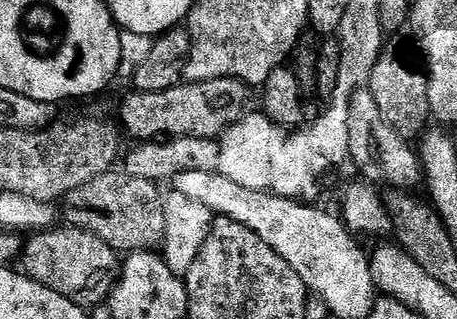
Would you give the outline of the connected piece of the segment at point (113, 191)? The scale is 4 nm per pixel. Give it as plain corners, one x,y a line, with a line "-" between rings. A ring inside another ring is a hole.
112,172
101,173
100,176
90,179
90,183
70,191
62,198
64,217
68,220
65,222
69,226
94,234
120,255
151,250
151,245
155,241
157,244
162,237
158,228
157,186
137,177
129,177
123,172

